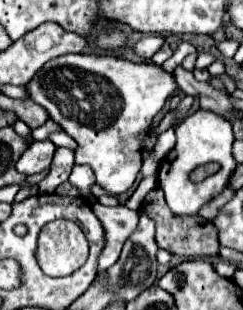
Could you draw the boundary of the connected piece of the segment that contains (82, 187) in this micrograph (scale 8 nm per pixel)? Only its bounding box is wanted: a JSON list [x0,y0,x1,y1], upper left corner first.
[70,164,96,196]

